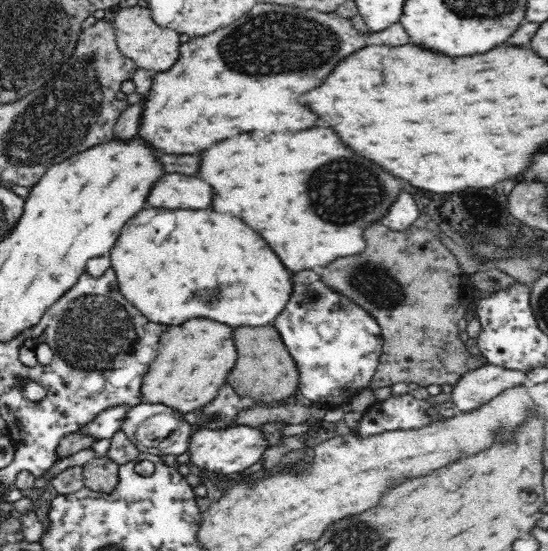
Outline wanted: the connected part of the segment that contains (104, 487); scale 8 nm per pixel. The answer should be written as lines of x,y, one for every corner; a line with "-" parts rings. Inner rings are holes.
97,456
86,462
83,471
83,482
88,490
98,494
111,494
118,485
118,468
120,465
113,463
106,456

